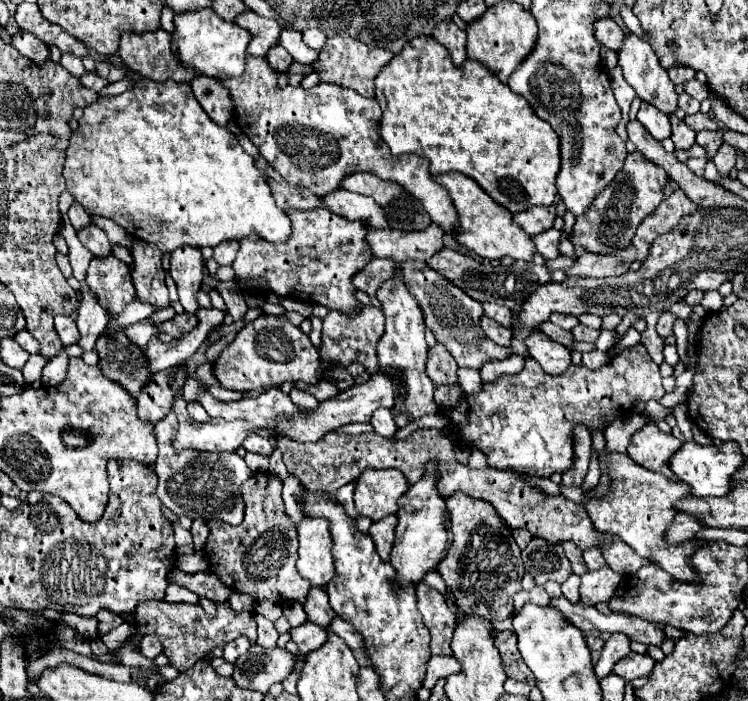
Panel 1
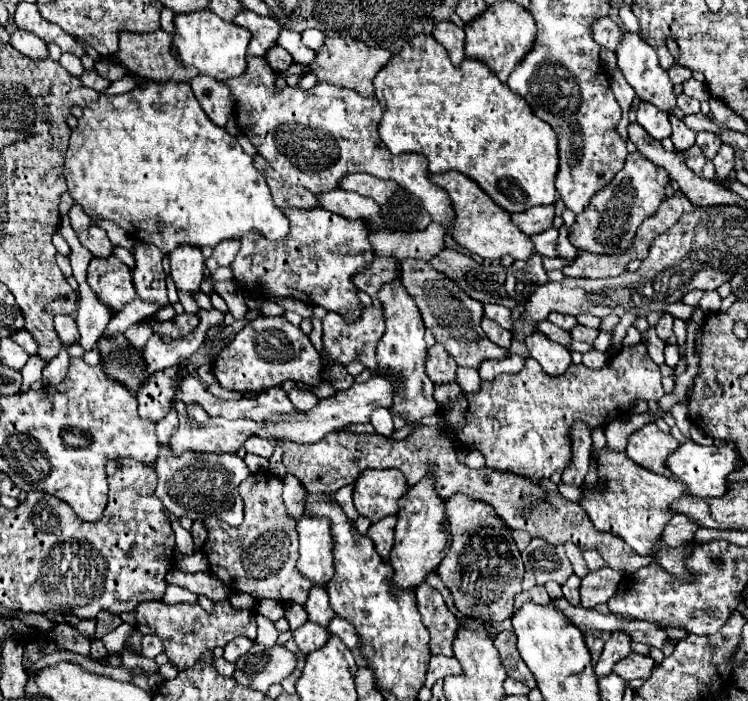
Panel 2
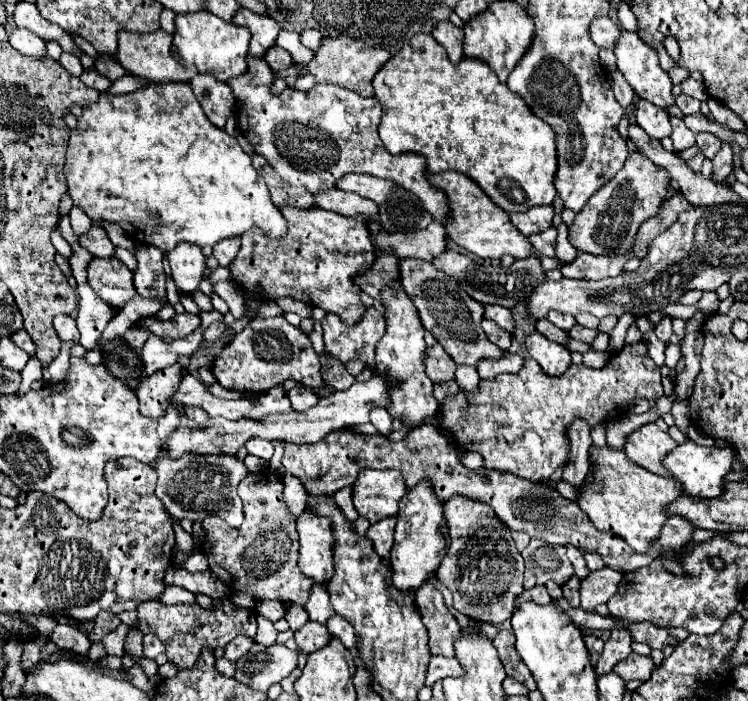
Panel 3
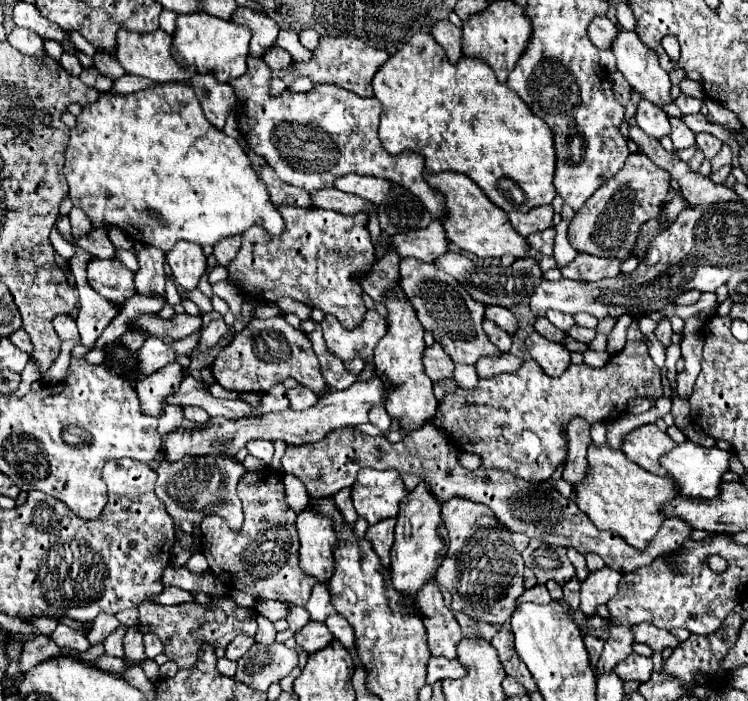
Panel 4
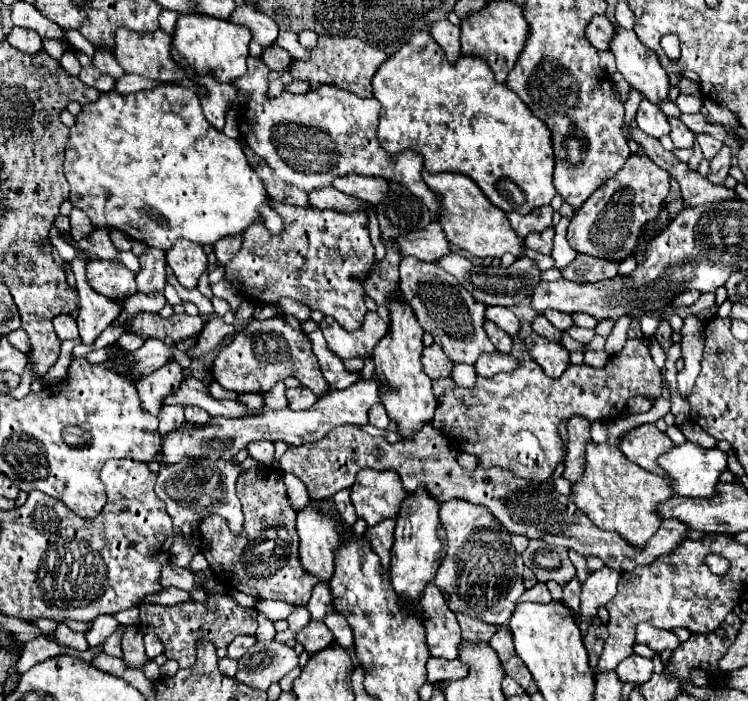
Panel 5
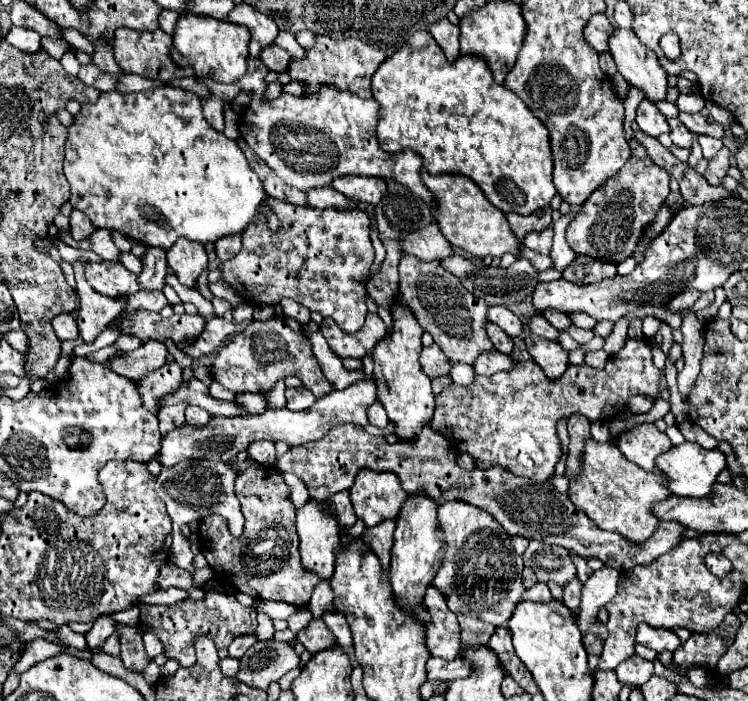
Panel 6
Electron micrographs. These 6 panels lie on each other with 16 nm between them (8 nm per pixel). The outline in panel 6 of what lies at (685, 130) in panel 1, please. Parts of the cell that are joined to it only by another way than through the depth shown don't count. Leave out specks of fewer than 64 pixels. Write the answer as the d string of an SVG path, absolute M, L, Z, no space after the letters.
M668 118L670 122L670 138L674 142L674 146L678 148L690 148L692 146L692 140L694 140L694 134L688 132L688 128L684 128L684 124L678 120L678 118Z

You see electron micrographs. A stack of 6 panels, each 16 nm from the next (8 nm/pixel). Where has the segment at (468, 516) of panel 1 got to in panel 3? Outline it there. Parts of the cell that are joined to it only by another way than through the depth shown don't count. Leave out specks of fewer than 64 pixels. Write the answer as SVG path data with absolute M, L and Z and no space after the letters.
M452 496L452 500L444 502L444 518L450 546L436 576L452 592L454 608L490 624L508 620L514 612L514 598L522 592L524 576L524 560L514 546L510 530L500 524L488 504L468 500L468 496Z

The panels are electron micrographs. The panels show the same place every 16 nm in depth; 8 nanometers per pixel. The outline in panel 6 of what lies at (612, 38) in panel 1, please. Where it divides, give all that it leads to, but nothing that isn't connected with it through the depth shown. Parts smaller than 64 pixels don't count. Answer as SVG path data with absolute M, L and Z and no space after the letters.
M596 14L586 24L584 38L588 40L588 44L592 44L592 48L596 48L598 52L604 52L604 50L608 50L608 38L612 36L612 30L614 28L608 22L608 18L604 14Z

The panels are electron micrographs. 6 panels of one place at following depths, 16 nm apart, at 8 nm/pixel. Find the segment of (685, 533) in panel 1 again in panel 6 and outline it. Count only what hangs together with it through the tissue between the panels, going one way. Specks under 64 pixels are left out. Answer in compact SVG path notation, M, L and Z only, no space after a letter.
M342 424L340 428L332 428L328 436L318 442L308 442L302 446L292 446L284 456L278 458L278 468L282 472L296 474L304 480L310 498L328 500L340 490L348 490L362 468L370 470L390 470L396 472L402 480L402 488L410 492L418 492L420 488L428 492L436 500L436 504L444 504L448 500L464 500L474 506L486 508L498 524L510 534L526 536L528 540L544 540L554 546L564 546L566 550L574 550L584 558L600 558L606 566L614 570L632 570L640 564L650 564L660 554L676 548L686 528L676 520L664 520L656 530L656 536L648 540L644 548L636 548L628 544L628 540L620 538L616 532L606 532L596 528L584 512L580 512L572 500L560 494L550 482L532 482L504 468L476 468L464 470L456 462L456 448L448 444L448 440L440 432L432 432L430 426L424 426L412 440L400 440L396 444L388 444L384 436L370 436L356 424Z

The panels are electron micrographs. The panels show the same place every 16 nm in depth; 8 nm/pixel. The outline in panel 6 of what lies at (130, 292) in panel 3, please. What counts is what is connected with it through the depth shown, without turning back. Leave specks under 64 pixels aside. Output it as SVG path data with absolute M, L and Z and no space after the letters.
M88 262L86 280L96 292L108 298L124 298L140 290L137 275L126 270L122 262Z

